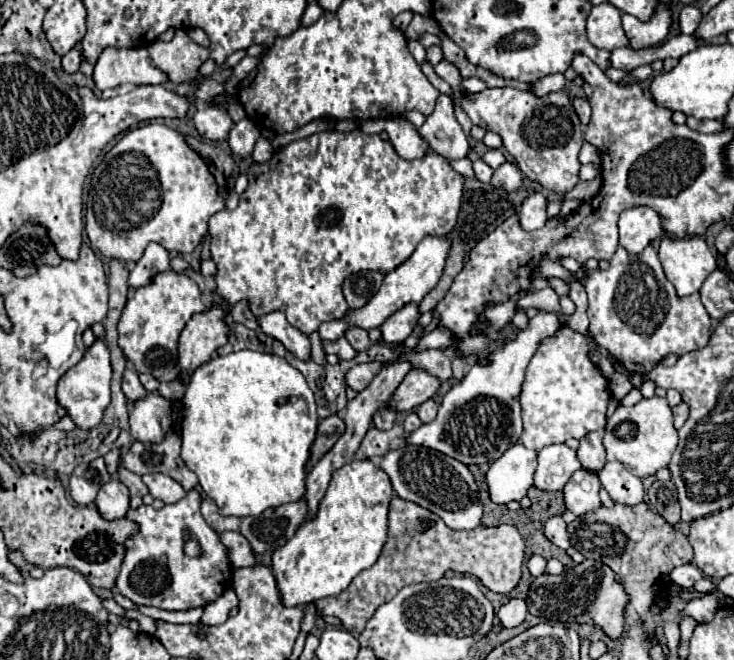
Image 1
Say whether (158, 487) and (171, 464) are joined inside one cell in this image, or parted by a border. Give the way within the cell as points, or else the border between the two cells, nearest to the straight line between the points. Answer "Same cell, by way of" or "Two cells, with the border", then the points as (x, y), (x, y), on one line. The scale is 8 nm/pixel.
Two cells, with the border (142, 476), (151, 473), (167, 474), (171, 479), (177, 481), (186, 492)

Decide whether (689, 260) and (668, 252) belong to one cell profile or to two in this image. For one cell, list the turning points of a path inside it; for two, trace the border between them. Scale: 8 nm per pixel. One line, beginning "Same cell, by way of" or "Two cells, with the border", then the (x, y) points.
Same cell, by way of (678, 258)

